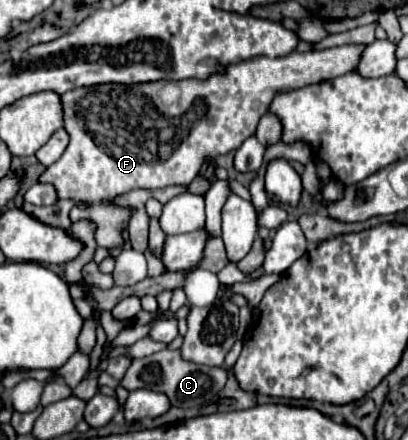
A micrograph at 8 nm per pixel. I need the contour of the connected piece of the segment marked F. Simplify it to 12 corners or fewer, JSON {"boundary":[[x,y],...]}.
{"boundary":[[365,44],[259,56],[207,80],[61,96],[71,142],[39,182],[124,248],[133,188],[191,184],[281,90]]}

